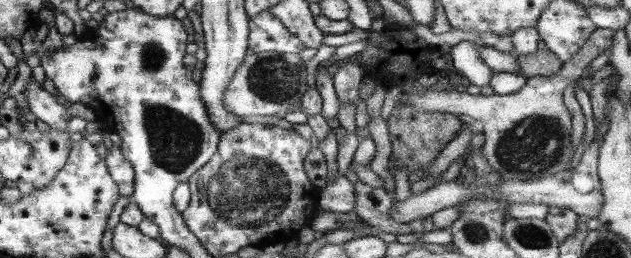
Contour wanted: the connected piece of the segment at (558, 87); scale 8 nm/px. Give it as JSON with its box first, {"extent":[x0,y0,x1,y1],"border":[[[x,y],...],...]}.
{"extent":[404,28,614,180],"border":[[[597,28],[594,34],[590,36],[586,44],[575,54],[571,60],[568,60],[562,66],[562,69],[553,76],[529,77],[525,86],[515,94],[495,94],[493,95],[473,95],[467,91],[459,92],[454,90],[430,90],[426,94],[412,96],[411,100],[404,100],[404,103],[411,103],[412,109],[419,109],[425,112],[450,112],[465,114],[475,120],[481,120],[485,124],[484,133],[486,142],[483,146],[483,152],[488,163],[506,178],[515,180],[537,180],[545,176],[551,176],[557,172],[561,173],[570,166],[572,158],[572,140],[571,133],[573,130],[573,119],[567,105],[564,104],[564,90],[571,86],[572,82],[579,80],[583,69],[591,61],[599,56],[601,52],[607,50],[614,40],[614,30],[606,28]]]}

